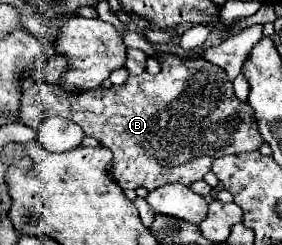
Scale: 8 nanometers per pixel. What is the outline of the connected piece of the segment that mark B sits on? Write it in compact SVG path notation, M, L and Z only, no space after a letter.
M157 52L157 58L161 64L159 74L151 76L143 72L137 76L129 76L127 82L121 86L67 94L59 86L39 82L23 92L23 124L35 128L39 126L39 122L45 122L51 116L63 116L67 120L73 120L83 128L85 136L97 138L101 146L113 152L111 178L121 188L143 186L147 190L155 190L169 182L181 182L185 186L191 186L193 182L203 180L207 172L211 172L215 158L241 152L255 152L265 144L259 134L259 128L255 126L255 118L251 118L251 106L247 106L247 102L235 96L231 80L227 78L227 74L223 74L223 70L219 70L219 66L201 58L181 58L169 52Z

